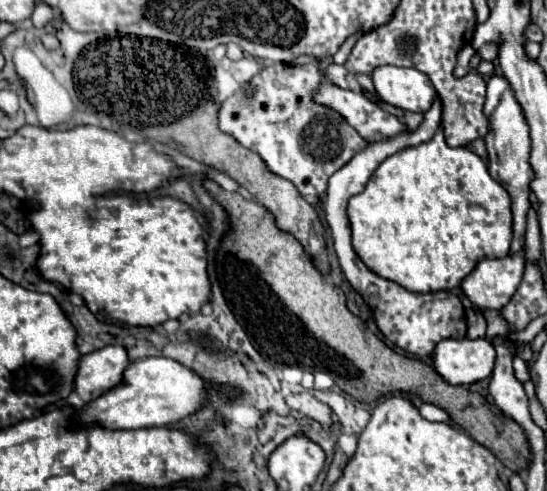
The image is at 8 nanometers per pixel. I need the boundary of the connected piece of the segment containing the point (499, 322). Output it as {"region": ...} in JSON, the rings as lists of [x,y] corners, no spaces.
{"region":[[[485,310],[483,314],[485,314],[485,320],[487,320],[485,340],[493,344],[493,338],[507,334],[507,322],[505,322],[505,320],[499,316],[499,312],[495,312],[495,310]]]}

